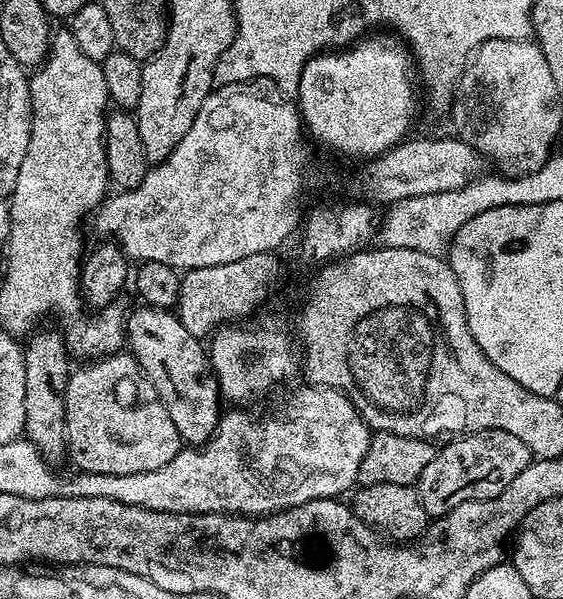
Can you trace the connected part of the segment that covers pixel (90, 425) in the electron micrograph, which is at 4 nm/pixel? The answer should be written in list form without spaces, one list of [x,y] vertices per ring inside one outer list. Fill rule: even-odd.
[[[130,351],[112,352],[110,356],[92,359],[84,368],[70,373],[64,390],[65,422],[67,423],[66,451],[80,472],[99,474],[141,474],[165,466],[181,451],[181,439],[169,416],[165,401],[147,377],[142,366]]]

